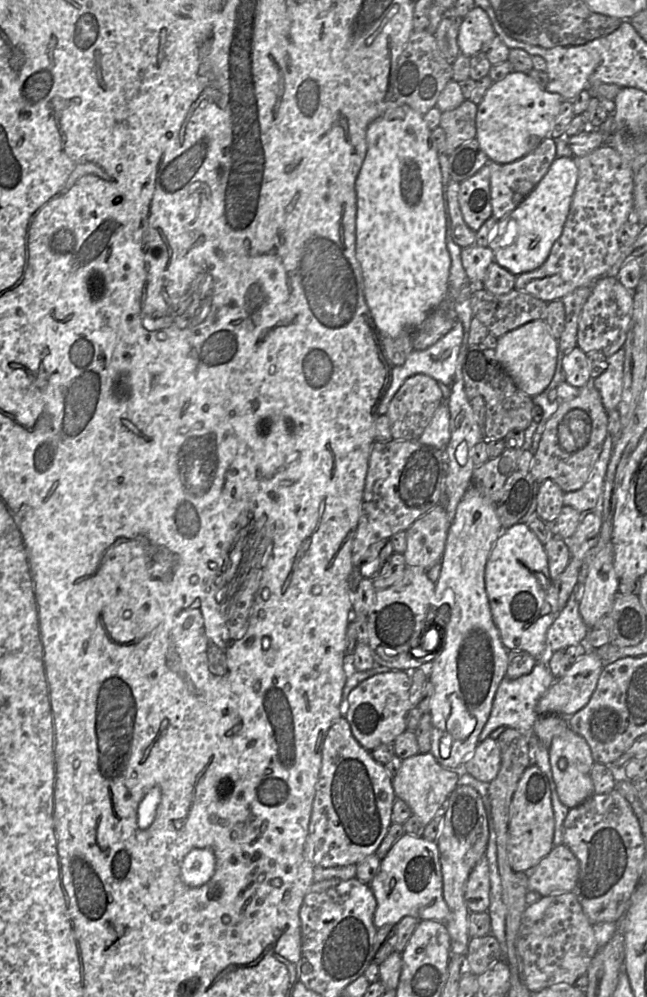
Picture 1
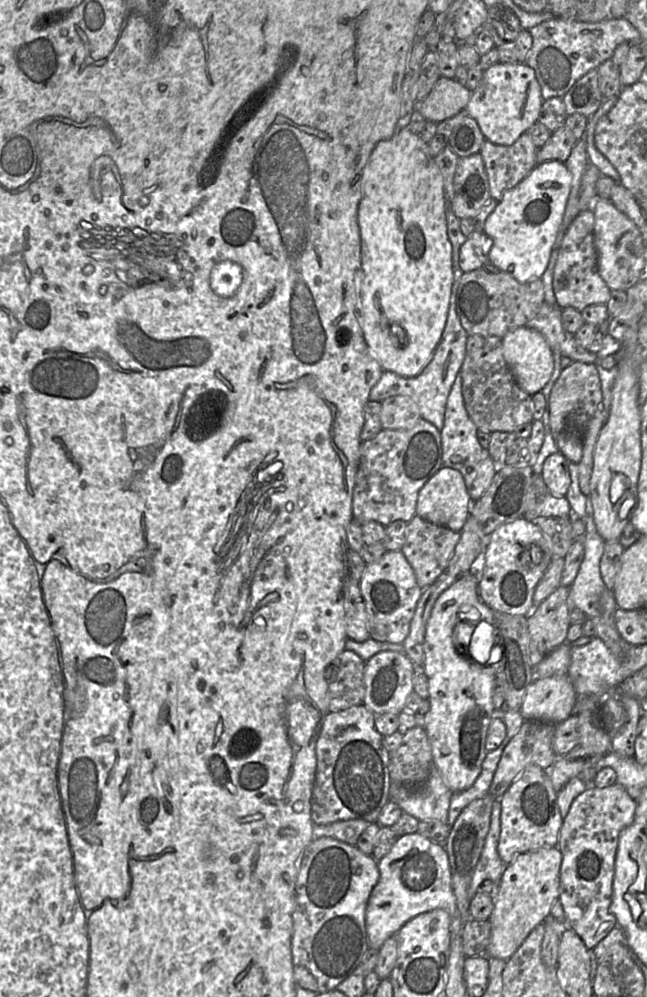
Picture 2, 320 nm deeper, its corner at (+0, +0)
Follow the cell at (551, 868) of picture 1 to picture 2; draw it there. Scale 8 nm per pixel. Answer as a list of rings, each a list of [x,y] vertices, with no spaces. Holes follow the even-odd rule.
[[[555,846],[522,853],[505,866],[494,898],[494,909],[488,919],[491,925],[490,941],[486,949],[488,957],[507,961],[529,933],[551,917],[551,907],[559,897],[561,864],[562,853]]]

